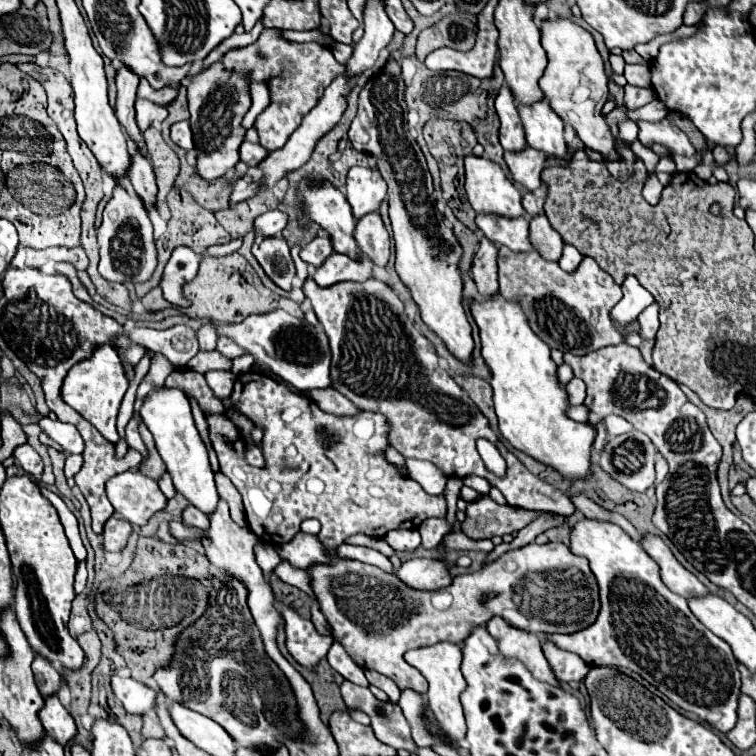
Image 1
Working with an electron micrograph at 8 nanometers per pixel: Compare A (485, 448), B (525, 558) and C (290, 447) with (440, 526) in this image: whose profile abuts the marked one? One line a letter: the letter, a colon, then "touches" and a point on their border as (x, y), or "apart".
A: apart
B: apart
C: touches (429, 518)

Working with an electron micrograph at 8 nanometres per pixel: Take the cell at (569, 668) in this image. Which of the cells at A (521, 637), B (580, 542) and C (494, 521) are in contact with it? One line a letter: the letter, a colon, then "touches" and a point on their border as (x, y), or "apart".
A: touches (548, 663)
B: touches (568, 651)
C: apart

